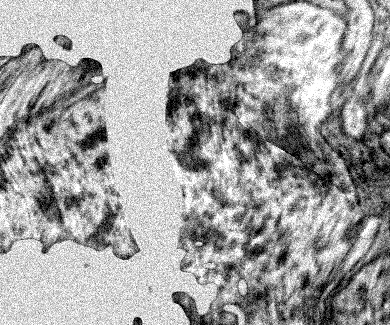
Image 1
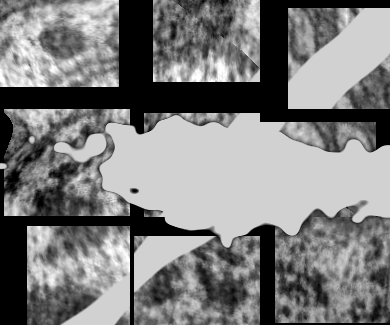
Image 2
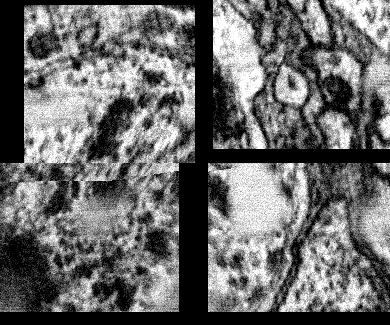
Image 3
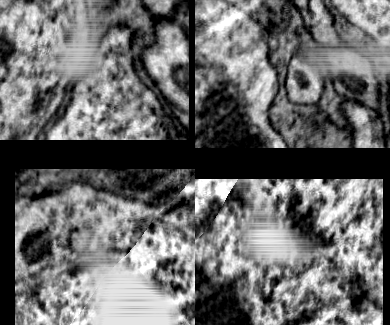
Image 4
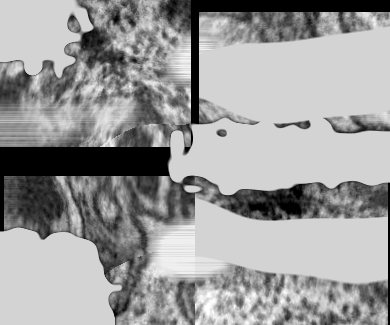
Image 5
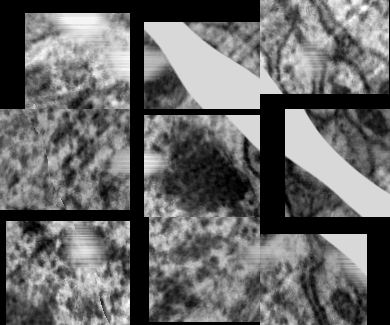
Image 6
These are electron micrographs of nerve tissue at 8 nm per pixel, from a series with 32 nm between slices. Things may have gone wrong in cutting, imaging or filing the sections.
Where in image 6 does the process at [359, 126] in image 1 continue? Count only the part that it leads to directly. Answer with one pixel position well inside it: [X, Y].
[296, 68]

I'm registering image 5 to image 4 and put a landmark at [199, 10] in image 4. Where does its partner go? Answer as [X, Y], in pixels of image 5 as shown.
[206, 29]

